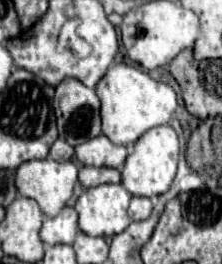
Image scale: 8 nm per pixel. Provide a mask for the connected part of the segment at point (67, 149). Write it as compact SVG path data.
M57 139L53 145L51 145L51 151L49 151L49 157L55 159L55 161L69 161L73 159L73 147L67 143L67 141L61 141Z

